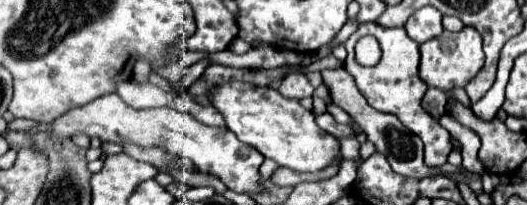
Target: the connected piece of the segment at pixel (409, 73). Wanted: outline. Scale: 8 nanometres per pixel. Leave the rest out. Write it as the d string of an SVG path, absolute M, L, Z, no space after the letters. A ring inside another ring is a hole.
M363 23L347 39L345 49L349 53L345 59L345 69L353 75L355 85L359 93L367 99L367 103L377 111L393 113L409 131L413 131L423 141L427 165L441 167L443 163L447 163L447 157L453 149L451 133L443 129L437 123L437 119L431 117L421 105L421 99L429 87L419 77L419 45L413 39L409 39L409 35L403 29L383 29L383 27L377 27L377 23ZM365 35L373 35L381 47L381 59L373 67L365 67L355 61L355 43Z

